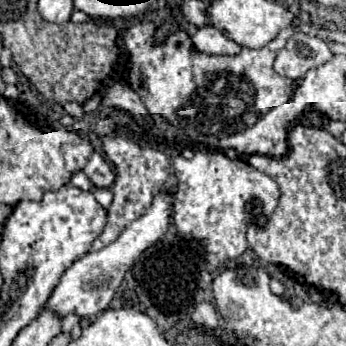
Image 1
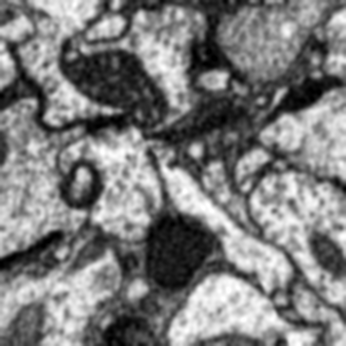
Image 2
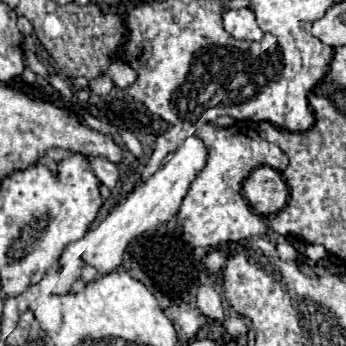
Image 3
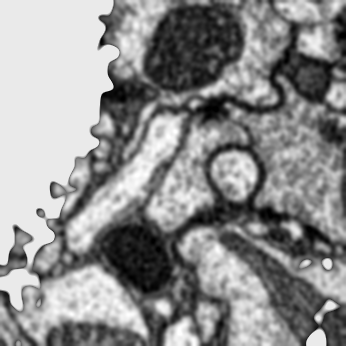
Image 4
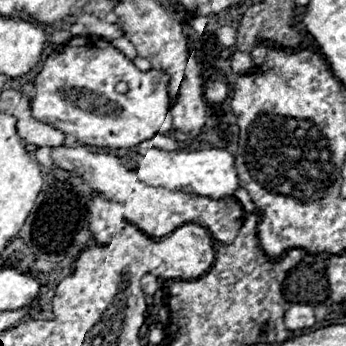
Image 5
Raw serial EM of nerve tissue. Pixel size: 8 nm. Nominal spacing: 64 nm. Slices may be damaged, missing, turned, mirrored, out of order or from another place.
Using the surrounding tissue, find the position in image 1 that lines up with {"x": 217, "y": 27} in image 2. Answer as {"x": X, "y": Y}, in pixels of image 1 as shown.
{"x": 108, "y": 43}

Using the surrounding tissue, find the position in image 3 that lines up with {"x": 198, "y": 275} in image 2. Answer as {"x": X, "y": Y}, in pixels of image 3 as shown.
{"x": 149, "y": 277}

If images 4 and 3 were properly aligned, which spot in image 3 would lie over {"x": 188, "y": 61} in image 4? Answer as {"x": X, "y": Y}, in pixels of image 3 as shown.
{"x": 206, "y": 96}

